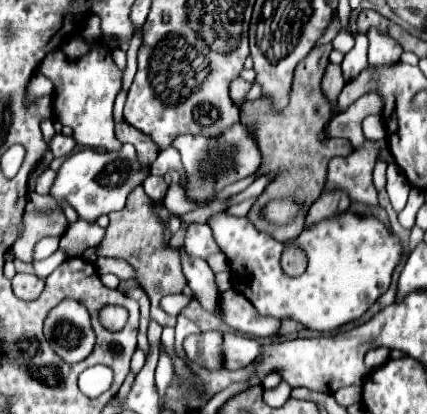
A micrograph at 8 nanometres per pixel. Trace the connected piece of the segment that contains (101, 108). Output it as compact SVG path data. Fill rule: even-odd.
M101 42L91 44L91 52L83 58L69 62L61 50L53 50L45 56L39 68L41 74L53 80L53 118L63 126L73 130L73 138L77 144L105 150L119 150L121 142L113 132L113 104L121 90L121 70L111 58L111 50Z

